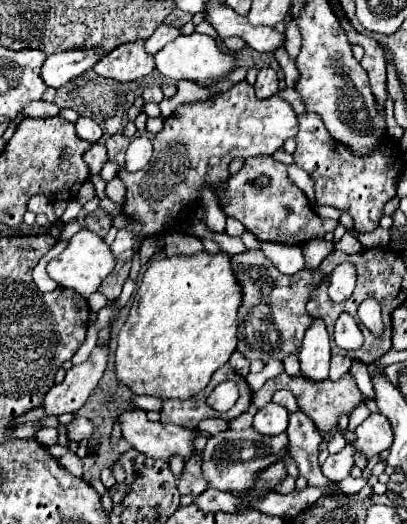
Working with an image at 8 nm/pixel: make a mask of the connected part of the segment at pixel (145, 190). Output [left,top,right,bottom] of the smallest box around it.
[99,81,297,301]

